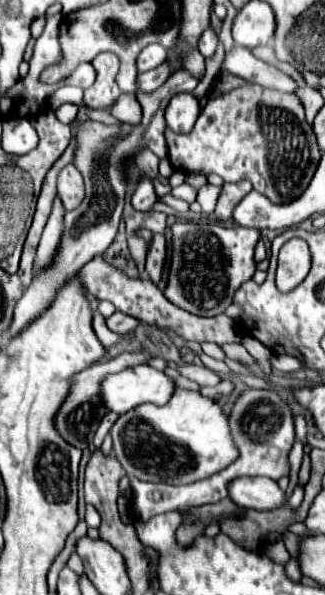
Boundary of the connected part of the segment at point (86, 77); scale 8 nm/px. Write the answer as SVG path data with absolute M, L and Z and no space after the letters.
M89 62L79 64L67 78L61 80L61 84L71 84L71 86L81 86L89 88L95 82L95 68Z

